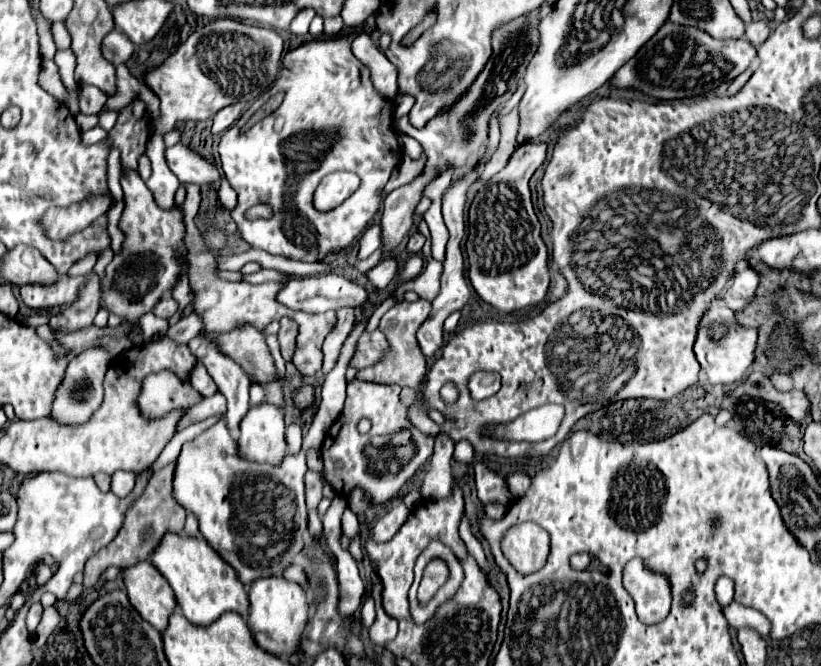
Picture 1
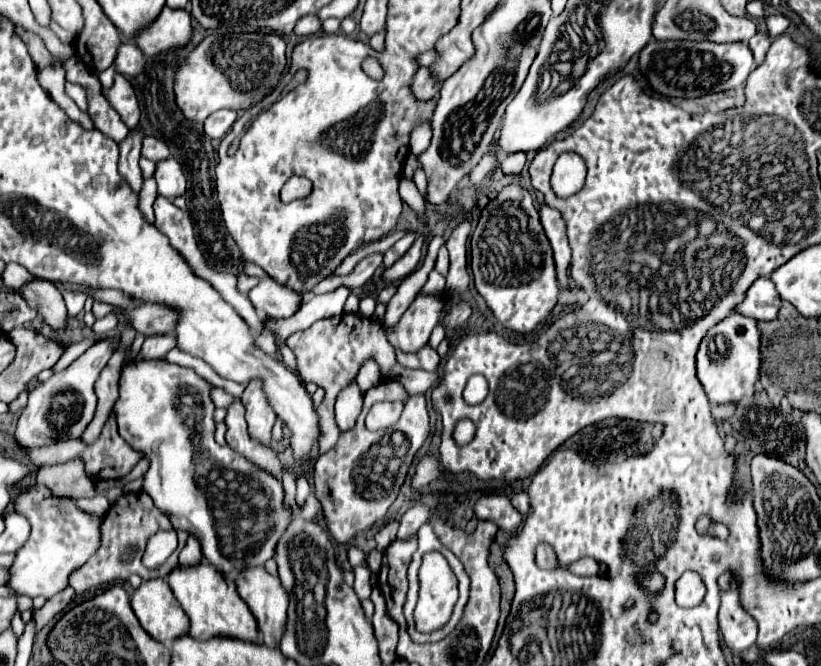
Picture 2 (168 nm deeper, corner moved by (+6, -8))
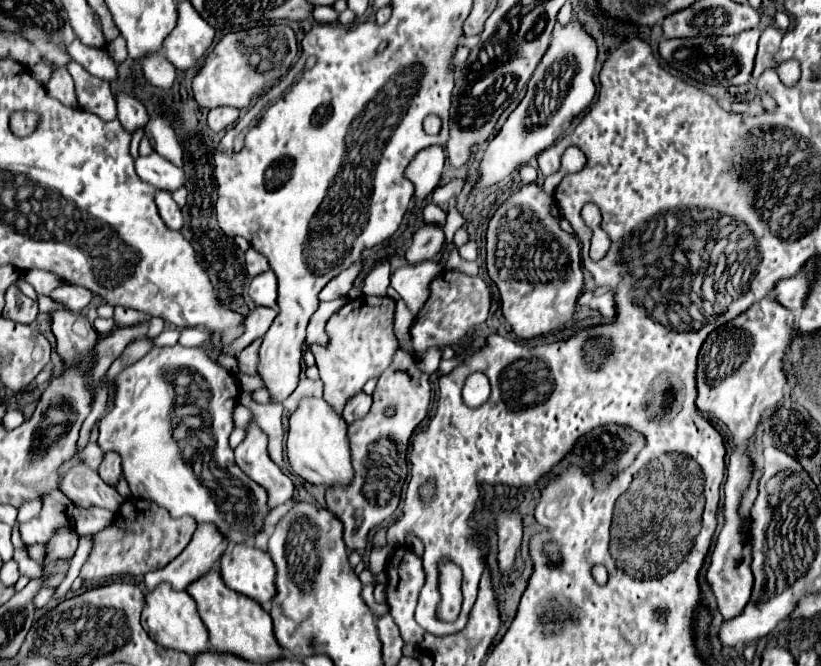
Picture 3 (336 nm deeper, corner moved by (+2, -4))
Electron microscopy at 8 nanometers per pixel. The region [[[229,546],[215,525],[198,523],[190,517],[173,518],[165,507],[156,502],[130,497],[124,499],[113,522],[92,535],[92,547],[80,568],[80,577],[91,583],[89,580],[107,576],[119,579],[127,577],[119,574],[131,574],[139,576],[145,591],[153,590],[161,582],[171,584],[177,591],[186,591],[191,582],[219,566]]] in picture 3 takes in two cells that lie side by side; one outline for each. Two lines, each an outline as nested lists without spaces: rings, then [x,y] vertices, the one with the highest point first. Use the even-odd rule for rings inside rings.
[[[146,498],[124,499],[113,522],[92,535],[92,547],[80,568],[80,577],[87,583],[107,576],[112,576],[109,579],[127,577],[119,574],[131,574],[141,579],[144,574],[165,569],[189,545],[197,526],[194,518],[173,518],[165,507]]]
[[[198,523],[189,541],[189,545],[184,548],[179,556],[175,557],[172,562],[169,562],[169,564],[165,566],[165,569],[144,574],[144,577],[140,580],[144,583],[144,590],[153,590],[161,584],[161,582],[167,582],[171,584],[173,588],[176,588],[177,591],[186,591],[187,586],[189,586],[191,582],[194,582],[194,580],[197,580],[197,578],[200,578],[203,574],[209,572],[209,570],[219,566],[221,557],[223,557],[223,554],[225,554],[229,546],[226,538],[222,537],[221,533],[218,533],[215,525],[210,525],[210,523]]]

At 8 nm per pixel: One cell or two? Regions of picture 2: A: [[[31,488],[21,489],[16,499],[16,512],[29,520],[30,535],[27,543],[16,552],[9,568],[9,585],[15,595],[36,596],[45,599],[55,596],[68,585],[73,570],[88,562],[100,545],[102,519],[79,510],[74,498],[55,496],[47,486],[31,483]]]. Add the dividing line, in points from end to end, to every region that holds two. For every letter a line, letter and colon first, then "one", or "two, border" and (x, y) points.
A: one

